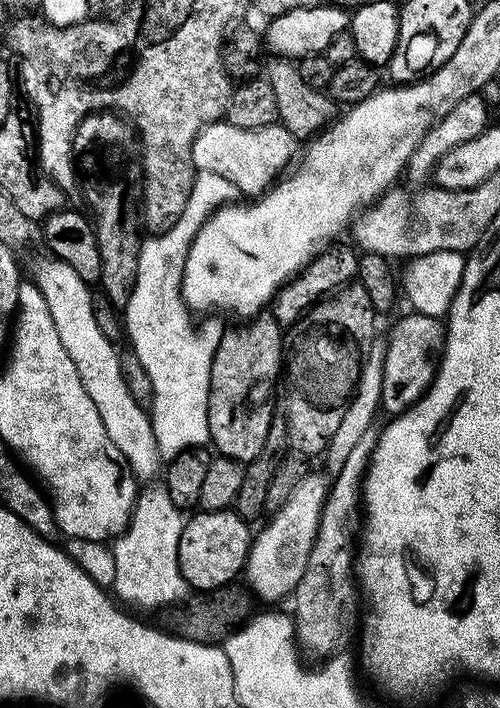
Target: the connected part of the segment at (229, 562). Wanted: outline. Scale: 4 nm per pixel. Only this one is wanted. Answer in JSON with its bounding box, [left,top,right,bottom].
[178,510,254,594]

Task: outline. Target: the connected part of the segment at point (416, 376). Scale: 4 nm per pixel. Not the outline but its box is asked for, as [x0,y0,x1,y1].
[380,311,446,414]

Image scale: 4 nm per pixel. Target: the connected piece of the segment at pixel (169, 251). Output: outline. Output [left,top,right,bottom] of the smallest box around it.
[122,172,238,458]

